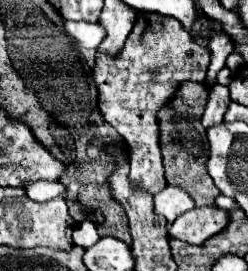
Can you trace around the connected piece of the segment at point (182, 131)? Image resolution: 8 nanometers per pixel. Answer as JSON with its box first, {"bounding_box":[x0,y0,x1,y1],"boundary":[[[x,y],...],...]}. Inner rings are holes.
{"bounding_box":[159,81,219,205],"boundary":[[[185,81],[179,85],[175,97],[163,105],[159,111],[159,141],[161,147],[173,143],[173,149],[167,149],[163,155],[163,167],[165,167],[165,179],[169,185],[177,185],[185,189],[197,205],[213,205],[213,199],[219,195],[219,189],[211,183],[211,177],[207,177],[205,163],[209,155],[209,145],[207,145],[207,135],[201,125],[201,113],[205,111],[209,97],[209,87],[203,83],[189,83]]]}

